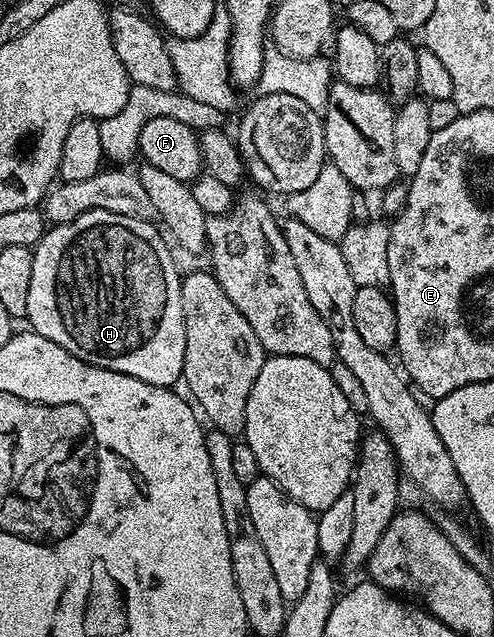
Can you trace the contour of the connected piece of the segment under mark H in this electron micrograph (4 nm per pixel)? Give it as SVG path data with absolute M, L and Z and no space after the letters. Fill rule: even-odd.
M102 209L87 211L71 223L46 228L45 234L41 236L41 241L33 249L31 288L27 294L27 311L25 312L27 322L29 321L28 328L34 333L43 335L43 339L51 339L51 343L59 343L59 347L63 347L63 351L75 355L80 361L86 361L88 365L119 371L123 375L143 379L143 383L166 387L176 386L176 381L178 384L183 377L183 359L185 358L185 324L183 323L183 303L181 302L182 274L177 273L173 253L169 250L170 242L166 240L163 233L163 238L161 238L160 232L162 233L162 230L153 221L140 221L134 217L115 215L111 211Z

